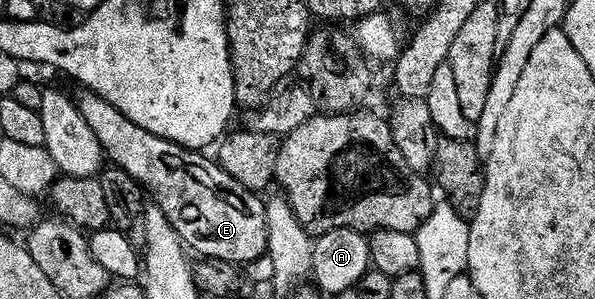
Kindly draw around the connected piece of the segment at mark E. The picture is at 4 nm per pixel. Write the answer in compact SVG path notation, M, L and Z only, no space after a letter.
M79 90L73 96L77 110L81 110L81 118L89 125L89 130L101 142L104 157L114 167L120 168L139 183L144 193L149 197L150 203L169 218L173 230L183 240L184 245L192 253L200 252L200 257L208 261L221 261L238 266L246 266L268 255L267 243L269 230L266 229L267 206L262 195L250 192L241 186L214 159L211 160L202 151L193 148L182 148L180 144L169 142L165 138L157 138L157 134L149 134L149 130L141 130L137 122L129 122L117 106L113 106L96 92Z

